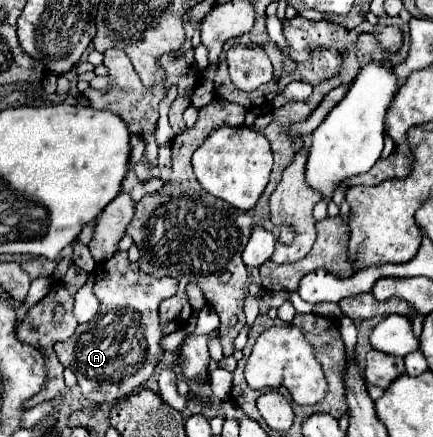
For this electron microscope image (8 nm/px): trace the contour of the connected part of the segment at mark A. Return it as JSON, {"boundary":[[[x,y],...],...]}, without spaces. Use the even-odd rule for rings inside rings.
{"boundary":[[[116,252],[110,260],[96,264],[92,292],[100,300],[100,310],[90,322],[80,324],[72,338],[54,346],[60,364],[76,374],[82,394],[96,404],[112,402],[138,390],[152,376],[164,354],[160,348],[158,306],[176,294],[176,280],[158,280],[138,270],[130,272],[128,264],[126,252]]]}

